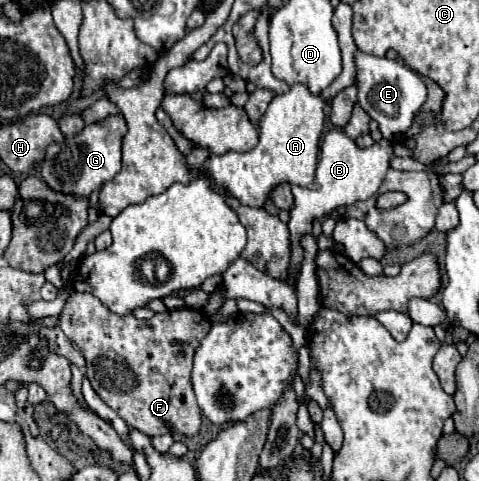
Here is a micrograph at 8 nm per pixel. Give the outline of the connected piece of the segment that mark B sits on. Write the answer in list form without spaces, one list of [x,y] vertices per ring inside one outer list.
[[[328,131],[322,137],[320,143],[320,157],[318,157],[318,169],[316,169],[316,183],[318,189],[308,189],[300,185],[290,185],[292,195],[294,195],[294,205],[290,209],[290,265],[288,265],[288,277],[286,283],[296,289],[298,277],[300,277],[300,267],[304,261],[304,247],[302,247],[302,237],[312,233],[312,223],[316,219],[328,217],[334,209],[338,207],[348,207],[354,205],[356,201],[366,201],[372,195],[378,193],[378,187],[382,185],[386,171],[390,169],[390,159],[392,159],[392,145],[390,141],[382,139],[374,143],[368,149],[360,149],[354,139],[350,139],[344,131]]]

